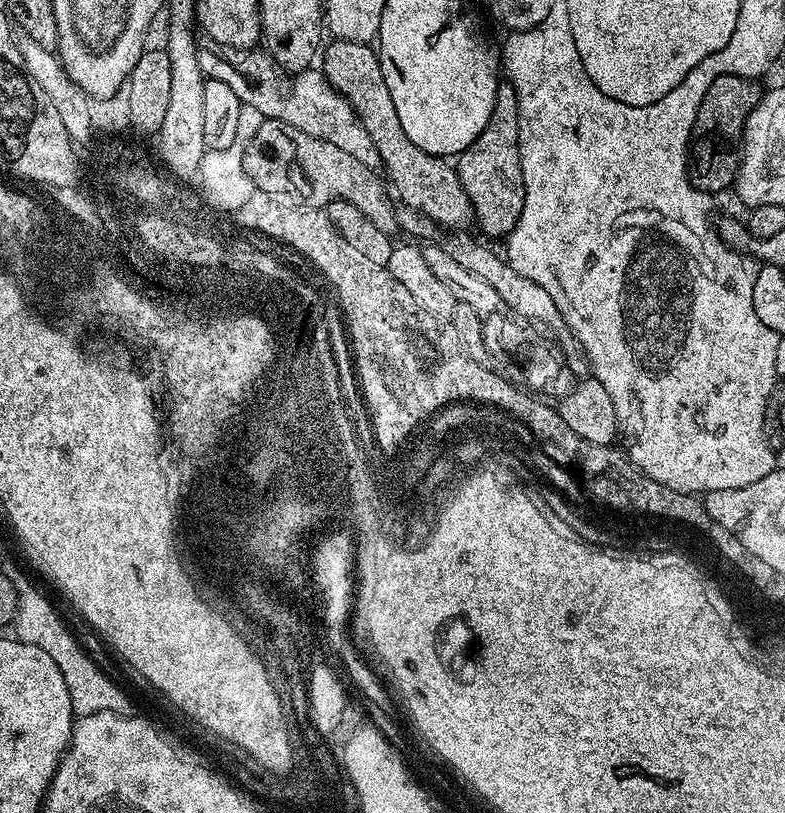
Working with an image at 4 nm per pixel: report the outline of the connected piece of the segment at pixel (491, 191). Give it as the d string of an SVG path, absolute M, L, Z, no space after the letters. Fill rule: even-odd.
M502 82L496 91L490 122L465 152L459 153L454 167L470 202L474 224L488 236L507 236L515 230L524 205L524 179L520 161L520 115L514 86Z

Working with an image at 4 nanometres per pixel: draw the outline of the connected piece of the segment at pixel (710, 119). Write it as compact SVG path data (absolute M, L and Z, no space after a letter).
M723 76L714 78L714 86L706 90L706 98L702 98L702 106L698 108L696 130L694 133L694 156L716 156L724 154L724 160L716 160L716 166L708 164L708 172L697 172L700 175L700 184L692 182L698 190L709 194L724 192L733 187L736 182L736 173L740 166L738 145L744 134L744 120L752 113L752 105L759 102L762 88L759 83L742 76Z

